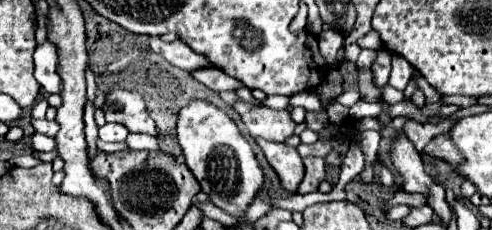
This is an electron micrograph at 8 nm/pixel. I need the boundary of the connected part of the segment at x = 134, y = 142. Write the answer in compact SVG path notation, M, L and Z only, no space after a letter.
M131 132L125 142L131 150L159 150L159 138L149 136L149 134L133 134Z

